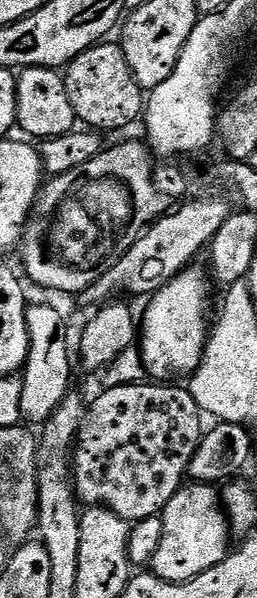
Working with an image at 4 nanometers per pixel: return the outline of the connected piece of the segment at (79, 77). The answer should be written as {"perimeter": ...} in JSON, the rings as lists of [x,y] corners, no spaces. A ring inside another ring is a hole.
{"perimeter":[[[117,42],[96,43],[73,61],[66,64],[64,78],[68,101],[72,101],[75,120],[98,133],[122,131],[144,115],[144,92],[142,86],[132,77],[128,57]]]}

